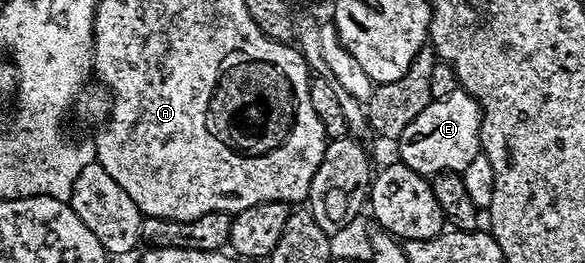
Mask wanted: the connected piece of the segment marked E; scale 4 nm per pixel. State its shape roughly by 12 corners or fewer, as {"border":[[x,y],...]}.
{"border":[[460,87],[432,98],[397,140],[428,177],[481,154],[483,111]]}

